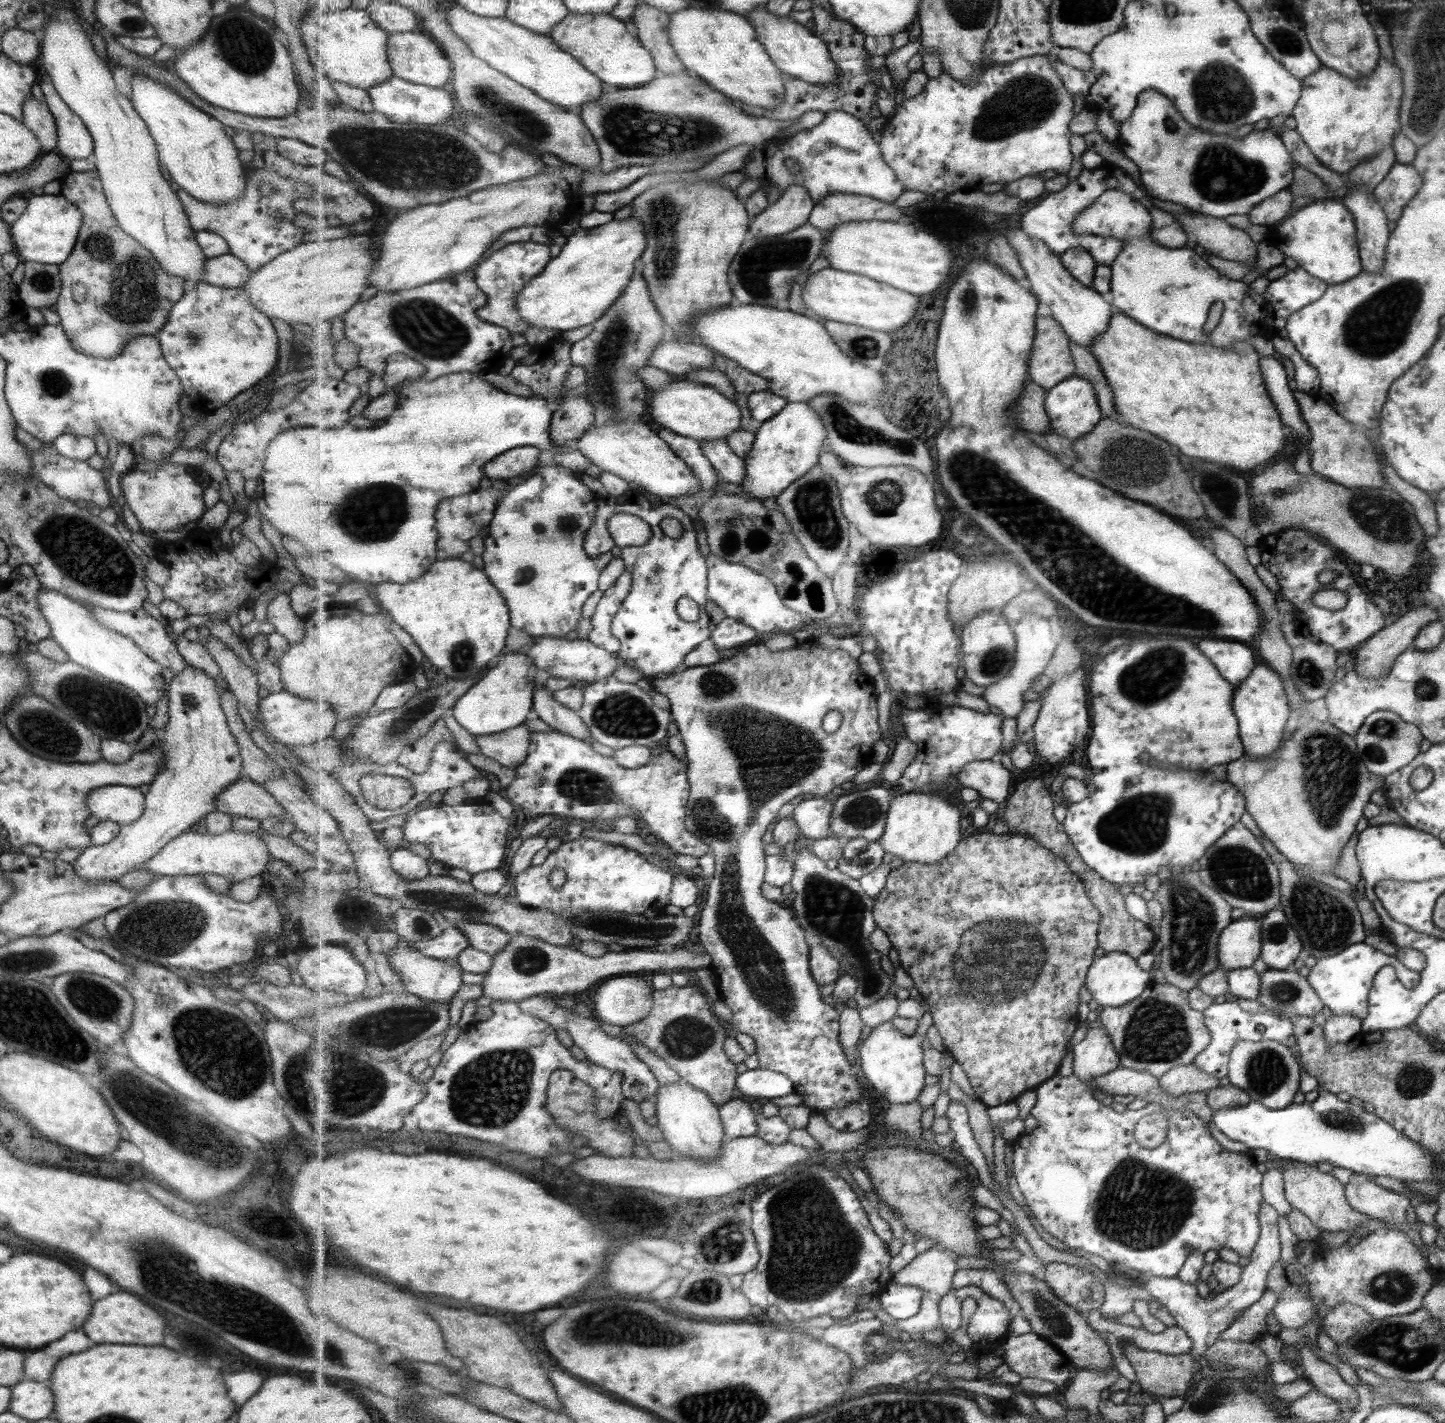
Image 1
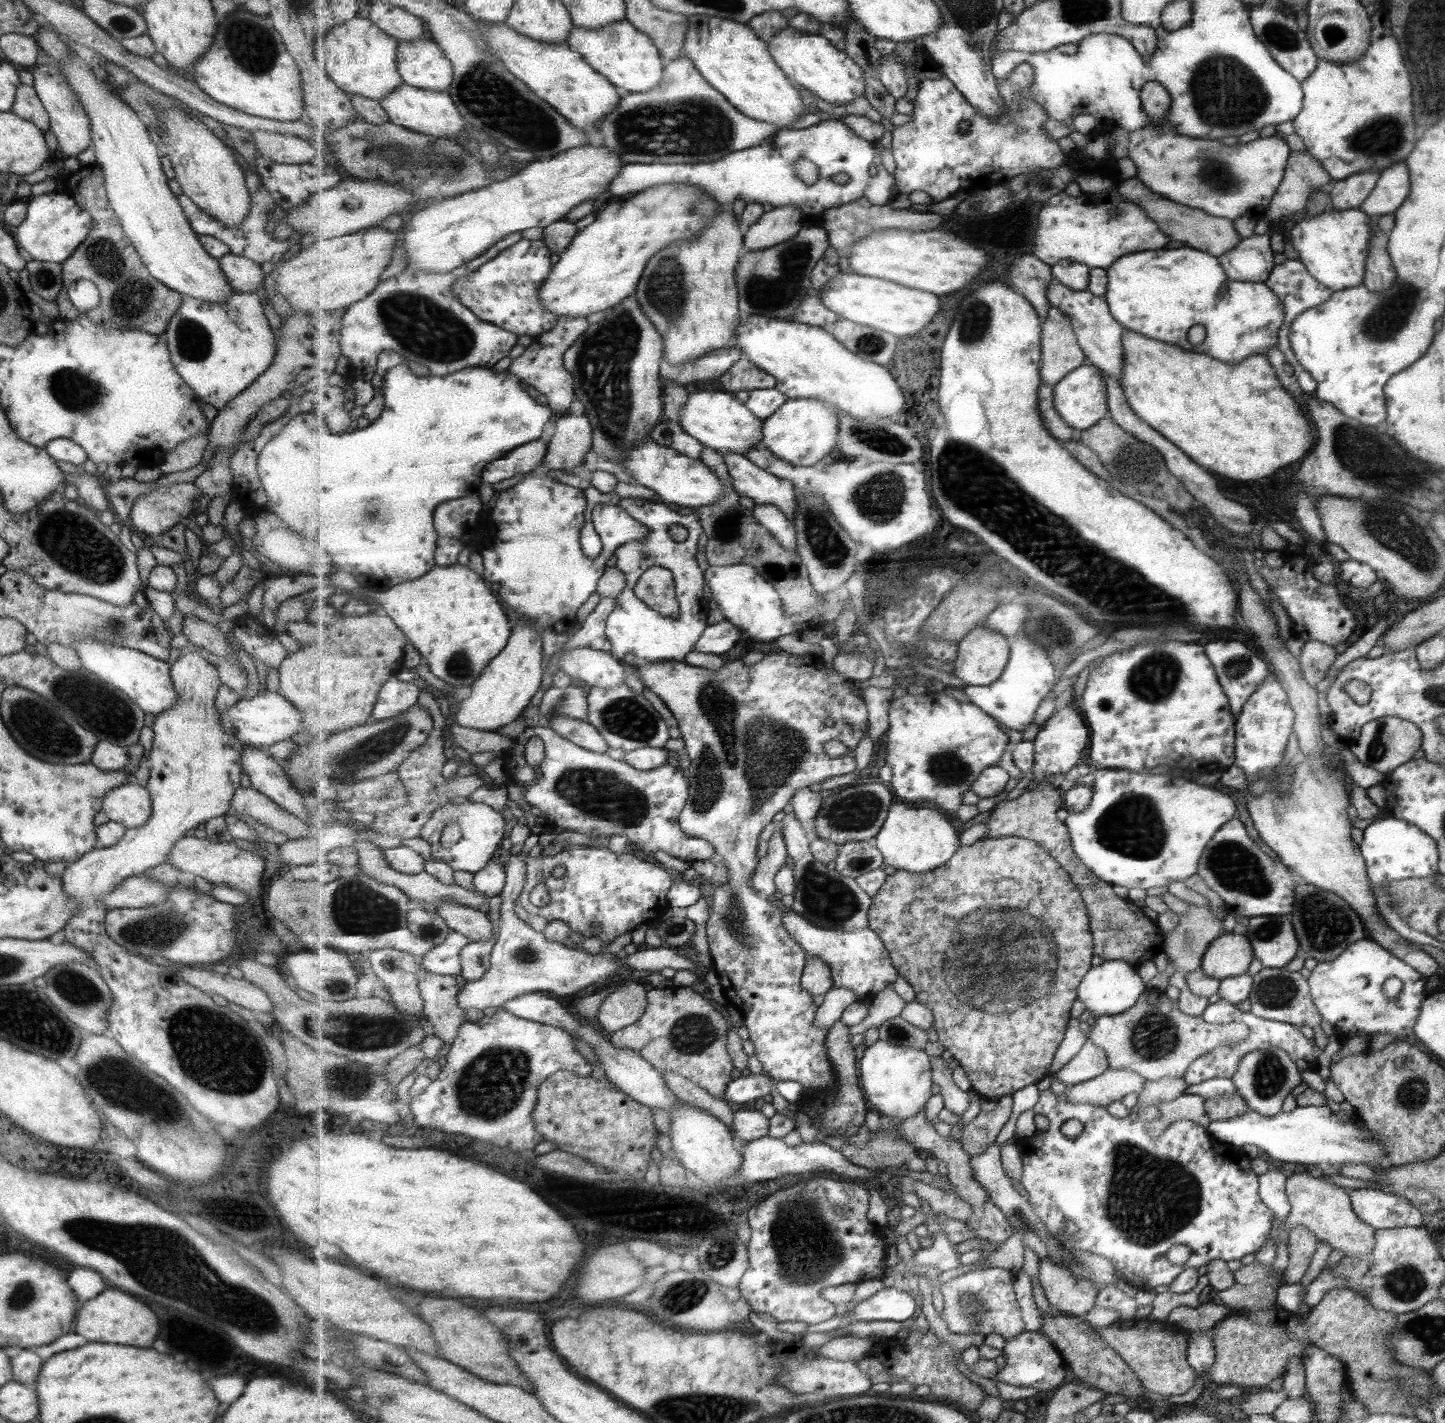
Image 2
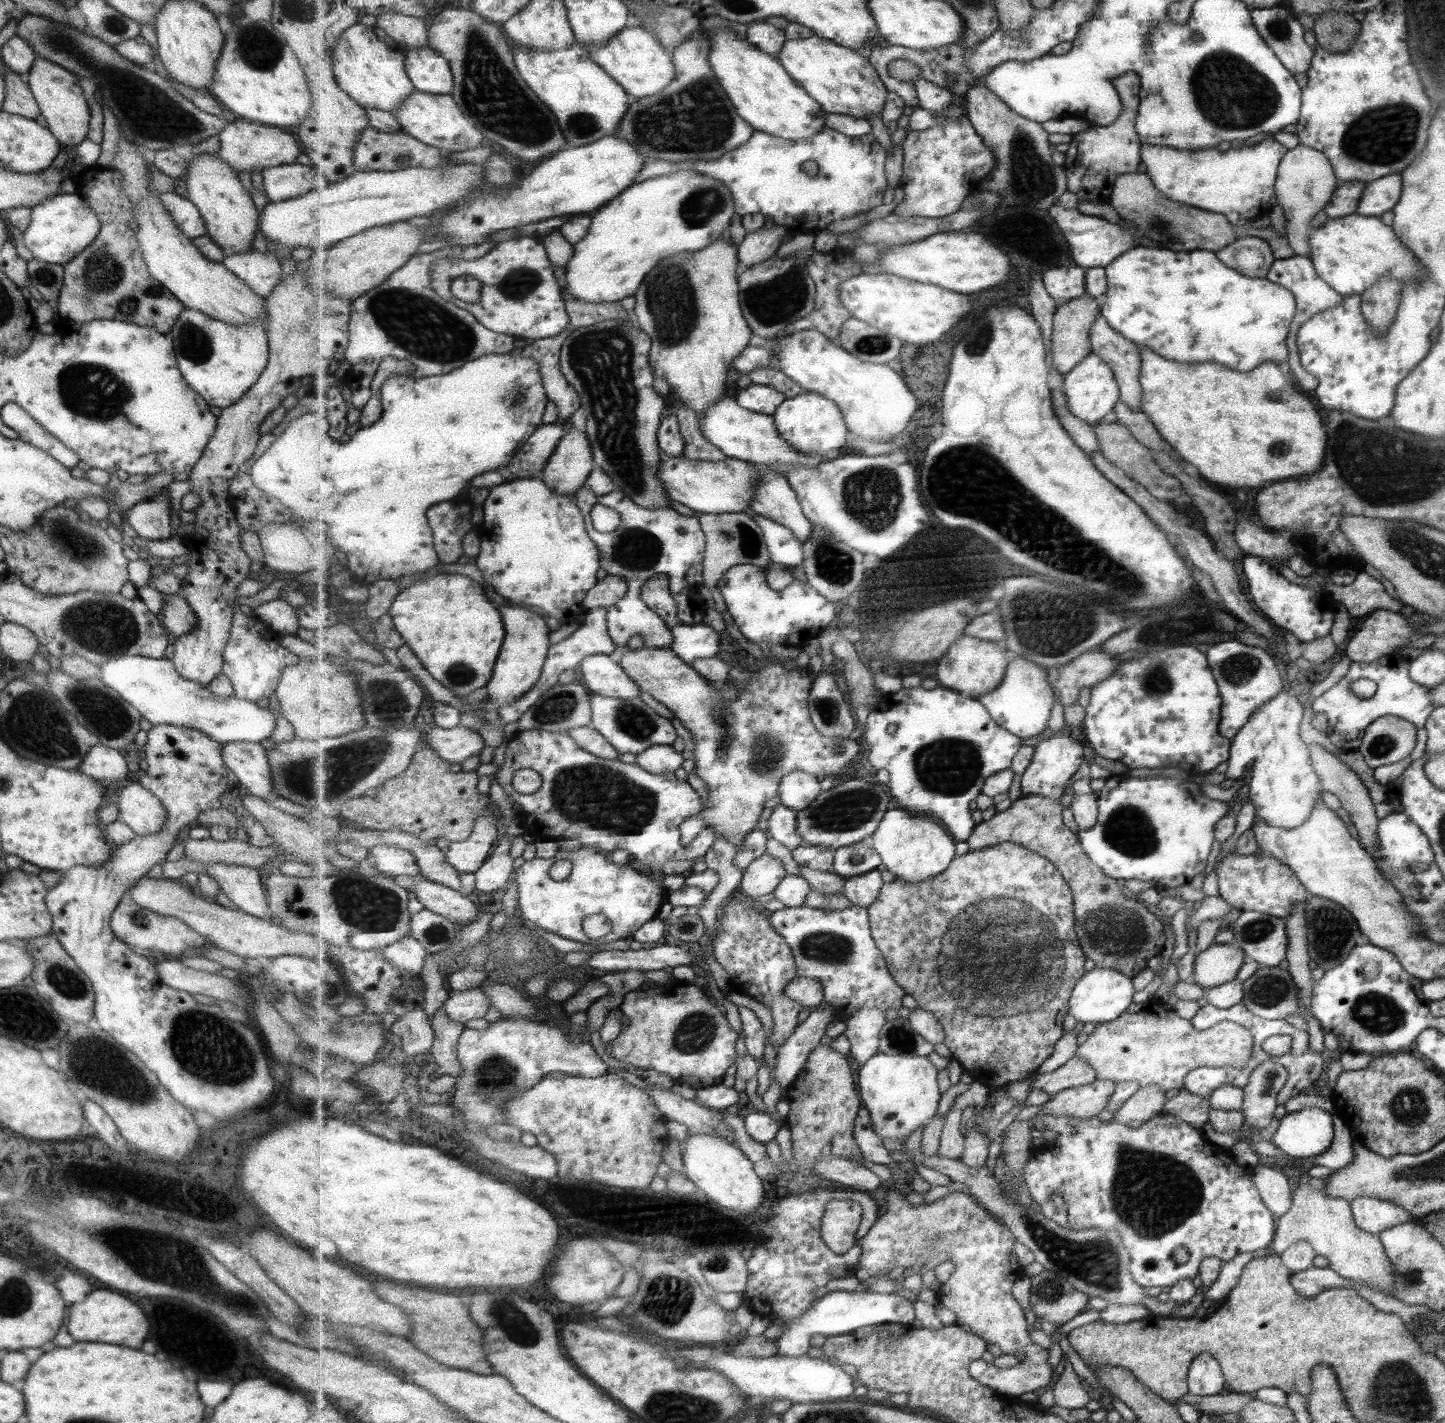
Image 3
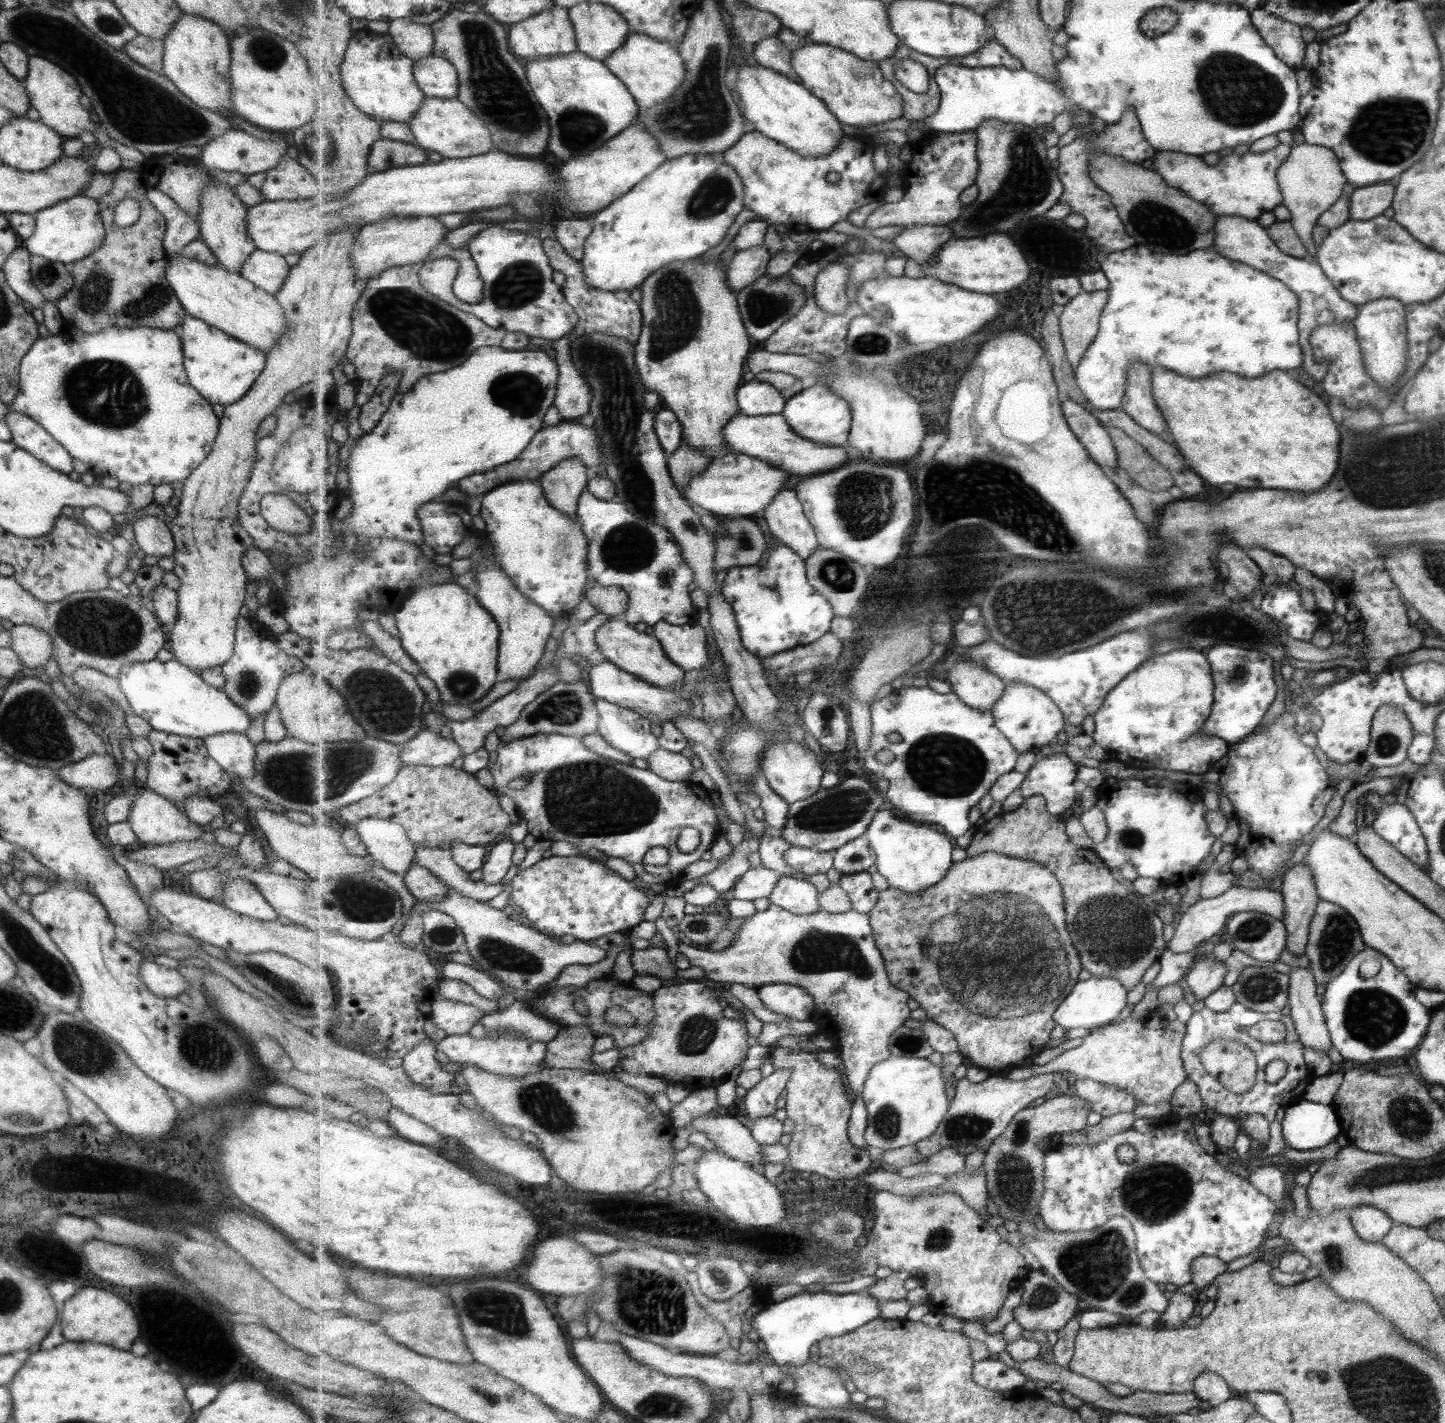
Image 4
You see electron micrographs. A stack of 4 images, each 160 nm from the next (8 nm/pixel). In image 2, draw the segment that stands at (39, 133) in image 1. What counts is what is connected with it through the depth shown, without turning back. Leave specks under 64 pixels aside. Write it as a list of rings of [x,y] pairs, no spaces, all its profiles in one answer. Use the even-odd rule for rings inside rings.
[[[17,85],[10,111],[45,132],[49,128],[48,114],[32,86]]]

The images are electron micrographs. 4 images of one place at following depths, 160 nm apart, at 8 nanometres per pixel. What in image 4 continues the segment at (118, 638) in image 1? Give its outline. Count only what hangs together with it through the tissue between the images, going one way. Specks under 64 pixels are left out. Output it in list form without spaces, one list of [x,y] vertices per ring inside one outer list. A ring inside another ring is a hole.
[[[155,658],[147,662],[126,664],[116,679],[132,713],[147,722],[153,731],[199,739],[213,736],[213,734],[223,734],[223,732],[237,732],[237,734],[245,735],[252,721],[245,711],[231,703],[231,699],[222,689],[209,686],[197,672],[183,666],[174,658],[165,662]]]

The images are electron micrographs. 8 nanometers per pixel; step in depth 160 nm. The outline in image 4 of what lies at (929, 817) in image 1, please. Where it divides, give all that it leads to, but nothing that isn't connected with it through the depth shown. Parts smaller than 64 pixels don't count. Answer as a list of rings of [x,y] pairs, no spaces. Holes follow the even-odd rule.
[[[878,810],[865,834],[869,838],[871,849],[877,854],[875,865],[878,867],[878,873],[887,880],[890,887],[898,888],[903,892],[921,892],[939,884],[954,865],[951,854],[956,848],[955,840],[934,826],[901,821],[891,810]]]

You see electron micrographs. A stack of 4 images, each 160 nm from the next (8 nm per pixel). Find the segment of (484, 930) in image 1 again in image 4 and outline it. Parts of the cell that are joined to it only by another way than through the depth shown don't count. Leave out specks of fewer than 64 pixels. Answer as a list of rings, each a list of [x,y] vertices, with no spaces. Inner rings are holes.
[[[417,862],[411,865],[403,880],[410,894],[419,902],[438,903],[448,893],[449,886]]]

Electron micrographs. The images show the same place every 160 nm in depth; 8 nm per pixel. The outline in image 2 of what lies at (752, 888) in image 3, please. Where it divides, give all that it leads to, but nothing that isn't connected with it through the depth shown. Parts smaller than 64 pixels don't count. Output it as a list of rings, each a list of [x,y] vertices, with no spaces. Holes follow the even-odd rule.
[[[777,822],[775,832],[769,841],[769,852],[758,862],[753,876],[754,889],[762,896],[773,899],[773,894],[778,891],[777,875],[788,864],[789,859],[787,841],[782,835],[782,823]]]

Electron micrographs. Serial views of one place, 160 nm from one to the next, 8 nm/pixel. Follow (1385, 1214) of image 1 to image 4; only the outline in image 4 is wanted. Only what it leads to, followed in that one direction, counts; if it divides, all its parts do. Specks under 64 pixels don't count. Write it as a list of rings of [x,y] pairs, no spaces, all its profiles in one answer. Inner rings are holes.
[[[1358,1205],[1345,1212],[1350,1216],[1350,1222],[1359,1238],[1365,1239],[1366,1242],[1381,1242],[1393,1225],[1390,1216],[1385,1215],[1377,1207]]]

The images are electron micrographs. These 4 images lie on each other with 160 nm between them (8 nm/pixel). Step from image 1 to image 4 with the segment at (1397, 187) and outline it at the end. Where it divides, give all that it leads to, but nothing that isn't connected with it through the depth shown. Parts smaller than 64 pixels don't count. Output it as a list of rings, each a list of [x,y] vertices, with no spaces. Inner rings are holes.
[[[1394,181],[1356,187],[1349,192],[1351,221],[1367,221],[1381,215],[1391,206],[1394,198]]]

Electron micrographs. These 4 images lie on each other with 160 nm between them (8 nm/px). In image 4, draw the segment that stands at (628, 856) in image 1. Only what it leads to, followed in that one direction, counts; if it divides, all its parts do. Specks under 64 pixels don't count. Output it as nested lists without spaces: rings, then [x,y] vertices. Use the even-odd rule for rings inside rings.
[[[580,854],[568,858],[551,856],[537,861],[513,878],[511,898],[522,908],[532,926],[552,938],[573,936],[577,941],[589,943],[611,932],[632,930],[644,921],[646,910],[652,901],[637,889],[636,883],[633,884],[631,880],[621,878],[615,874],[615,871],[605,866],[601,857],[597,858],[597,862],[593,862],[595,856],[595,854]]]

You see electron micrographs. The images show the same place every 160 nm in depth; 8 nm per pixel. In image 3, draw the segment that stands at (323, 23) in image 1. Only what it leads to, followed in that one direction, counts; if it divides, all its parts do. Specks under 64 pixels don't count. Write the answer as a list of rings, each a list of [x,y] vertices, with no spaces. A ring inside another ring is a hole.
[[[357,23],[338,38],[334,54],[334,73],[342,89],[366,109],[378,108],[397,114],[403,103],[416,91],[416,86],[406,69],[405,48],[376,26],[367,27]]]

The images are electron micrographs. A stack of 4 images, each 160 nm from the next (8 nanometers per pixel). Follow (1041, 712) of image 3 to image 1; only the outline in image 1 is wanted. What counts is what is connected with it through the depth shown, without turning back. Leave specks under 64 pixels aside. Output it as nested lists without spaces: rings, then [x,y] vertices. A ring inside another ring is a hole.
[[[1039,614],[1026,616],[1021,622],[1013,624],[1013,629],[1018,639],[1014,668],[1001,681],[986,687],[981,697],[991,709],[999,712],[1003,717],[1017,719],[1025,708],[1025,694],[1031,692],[1036,686],[1036,680],[1047,670],[1055,654],[1057,642],[1053,640],[1053,634],[1051,634],[1051,622]]]

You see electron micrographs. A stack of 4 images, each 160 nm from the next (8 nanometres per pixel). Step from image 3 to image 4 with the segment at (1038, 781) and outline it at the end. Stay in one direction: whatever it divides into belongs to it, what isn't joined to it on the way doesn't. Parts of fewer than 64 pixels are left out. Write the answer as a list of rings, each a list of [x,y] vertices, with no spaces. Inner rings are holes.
[[[1063,750],[1041,758],[1028,773],[1021,786],[1022,795],[1027,799],[1037,795],[1044,796],[1051,814],[1059,816],[1077,804],[1081,794],[1075,790],[1077,785],[1075,762]]]

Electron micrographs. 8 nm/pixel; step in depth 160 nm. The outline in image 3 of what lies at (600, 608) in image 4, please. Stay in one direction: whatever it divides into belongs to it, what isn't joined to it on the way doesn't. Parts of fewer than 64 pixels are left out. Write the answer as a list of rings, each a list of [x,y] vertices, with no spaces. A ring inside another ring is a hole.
[[[606,575],[598,585],[591,589],[584,600],[588,610],[592,608],[613,607],[627,596],[629,583],[621,576]]]

